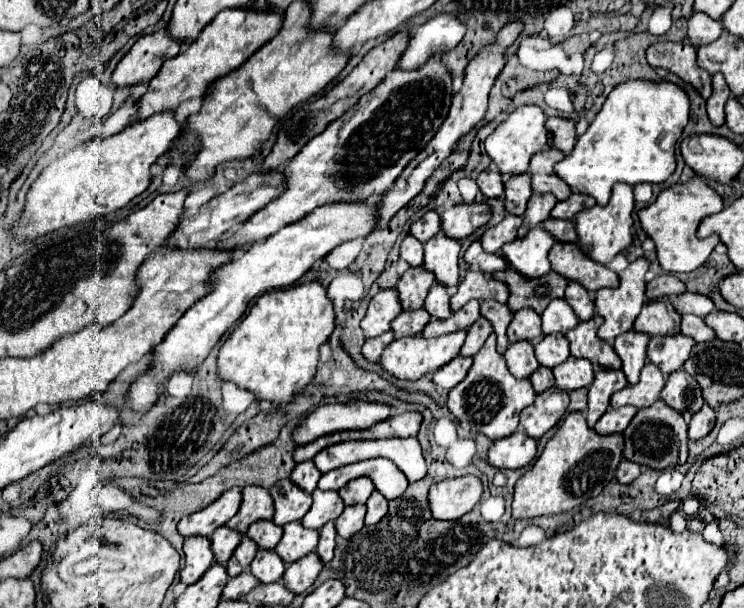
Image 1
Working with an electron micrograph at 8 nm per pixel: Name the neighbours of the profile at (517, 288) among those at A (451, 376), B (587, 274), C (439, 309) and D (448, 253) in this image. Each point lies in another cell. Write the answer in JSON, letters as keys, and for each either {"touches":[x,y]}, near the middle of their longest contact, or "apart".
{"A":"apart","B":{"touches":[560,275]},"C":"apart","D":"apart"}

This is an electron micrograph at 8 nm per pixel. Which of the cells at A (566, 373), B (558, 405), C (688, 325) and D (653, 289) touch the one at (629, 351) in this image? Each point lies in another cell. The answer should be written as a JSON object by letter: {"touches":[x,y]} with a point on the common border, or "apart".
{"A":"apart","B":"apart","C":"apart","D":"apart"}

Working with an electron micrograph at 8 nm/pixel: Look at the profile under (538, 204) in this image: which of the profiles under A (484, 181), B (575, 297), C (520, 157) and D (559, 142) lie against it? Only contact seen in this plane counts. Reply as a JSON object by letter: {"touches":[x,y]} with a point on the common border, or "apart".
{"A":"apart","B":"apart","C":"apart","D":"apart"}

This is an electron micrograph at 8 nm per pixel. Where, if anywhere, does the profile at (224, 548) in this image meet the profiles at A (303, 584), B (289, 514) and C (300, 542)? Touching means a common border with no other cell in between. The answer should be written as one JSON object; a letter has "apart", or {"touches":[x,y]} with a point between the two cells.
{"A":"apart","B":"apart","C":"apart"}

